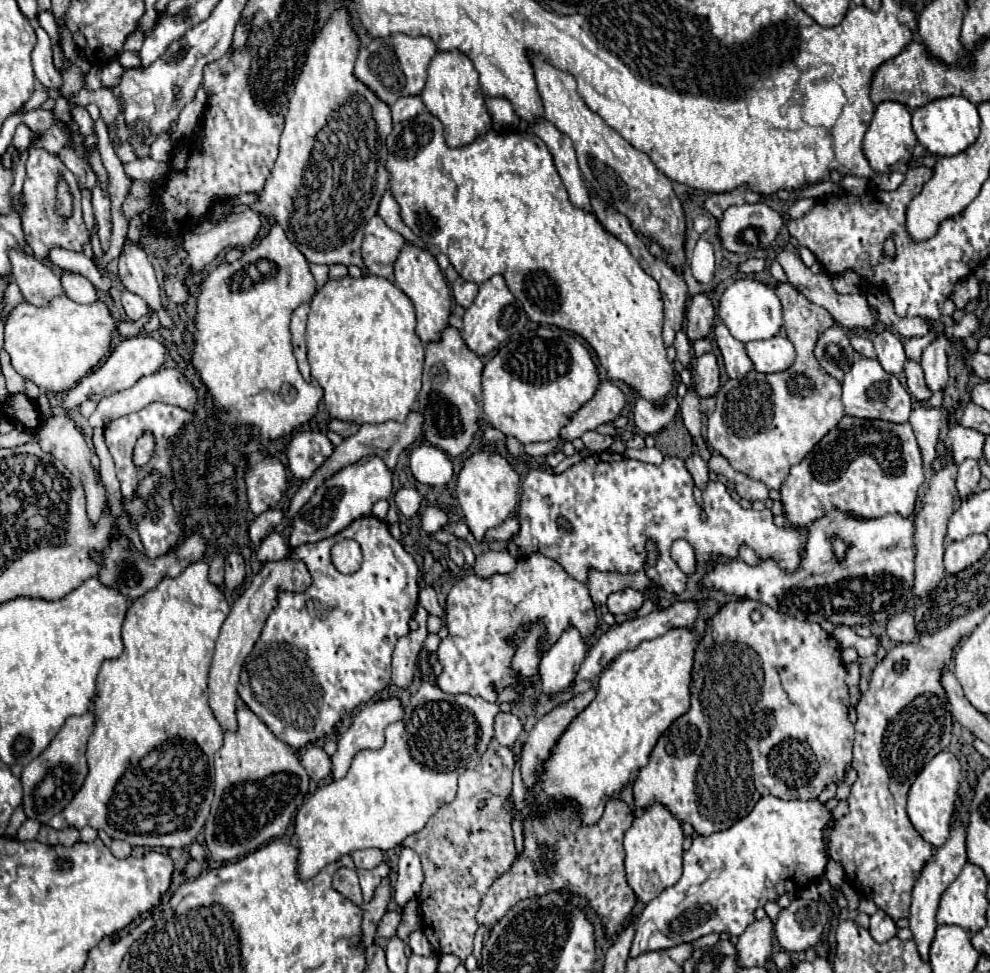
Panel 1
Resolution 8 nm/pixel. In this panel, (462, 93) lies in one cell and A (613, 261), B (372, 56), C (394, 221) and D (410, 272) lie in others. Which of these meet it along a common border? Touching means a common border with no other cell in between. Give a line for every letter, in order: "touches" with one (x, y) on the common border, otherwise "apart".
A: touches (443, 133)
B: touches (427, 72)
C: apart
D: apart

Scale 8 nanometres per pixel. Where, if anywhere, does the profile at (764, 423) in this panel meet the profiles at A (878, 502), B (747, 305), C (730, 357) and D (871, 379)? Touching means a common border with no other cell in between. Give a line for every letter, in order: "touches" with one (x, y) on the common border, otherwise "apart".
A: touches (810, 451)
B: touches (781, 306)
C: touches (741, 377)
D: touches (840, 399)

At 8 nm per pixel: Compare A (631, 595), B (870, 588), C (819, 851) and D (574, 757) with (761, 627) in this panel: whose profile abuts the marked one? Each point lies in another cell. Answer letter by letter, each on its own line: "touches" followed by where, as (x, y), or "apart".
A: apart
B: touches (778, 611)
C: touches (752, 809)
D: touches (677, 717)

